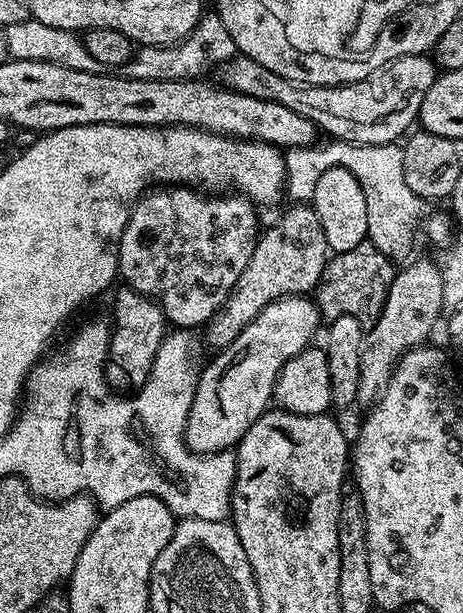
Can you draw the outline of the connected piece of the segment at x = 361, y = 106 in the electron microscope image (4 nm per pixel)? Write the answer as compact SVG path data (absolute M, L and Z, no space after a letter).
M240 55L223 66L222 73L227 88L290 107L295 114L312 121L321 134L328 133L324 135L329 138L352 141L355 145L391 145L413 128L414 115L419 114L426 91L436 82L438 66L431 56L406 55L389 61L360 81L345 85L311 85L286 79L270 71L270 67L262 67L262 63L254 63L254 59Z

